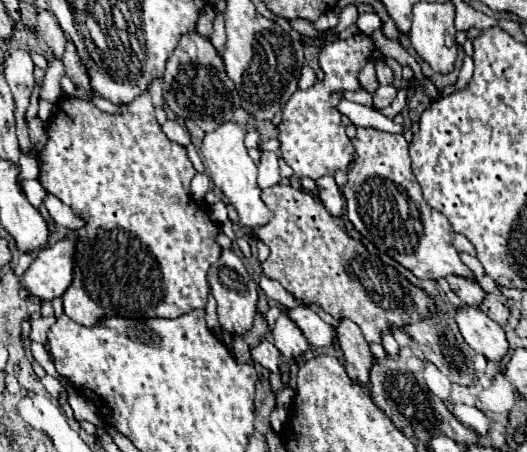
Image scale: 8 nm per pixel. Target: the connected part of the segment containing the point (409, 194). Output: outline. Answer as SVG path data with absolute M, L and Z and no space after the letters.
M358 128L356 136L352 138L352 144L354 144L354 148L356 148L358 160L356 160L356 162L350 166L350 170L348 170L348 184L342 188L342 194L344 194L344 198L346 198L346 212L348 212L348 218L350 218L350 222L354 224L354 228L356 228L364 238L368 238L376 248L384 250L388 256L392 256L396 262L400 262L404 268L408 268L408 270L410 270L414 276L418 276L418 278L440 280L440 278L444 278L444 276L448 276L448 274L456 274L456 276L472 276L472 280L474 280L476 276L472 274L472 270L470 270L468 266L464 266L464 262L460 260L458 252L456 252L454 246L450 244L450 240L452 240L452 226L448 224L448 218L446 218L444 214L436 212L434 208L430 208L430 206L426 204L426 200L422 198L420 184L416 182L416 176L414 176L414 172L412 172L412 162L410 162L410 156L408 156L408 142L404 140L404 136L402 136L402 134L380 132L380 130L374 130L374 128Z

